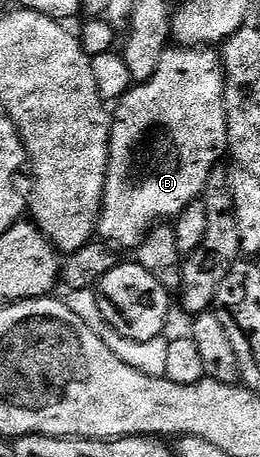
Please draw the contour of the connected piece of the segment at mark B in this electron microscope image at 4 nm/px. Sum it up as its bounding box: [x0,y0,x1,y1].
[97,45,228,251]

